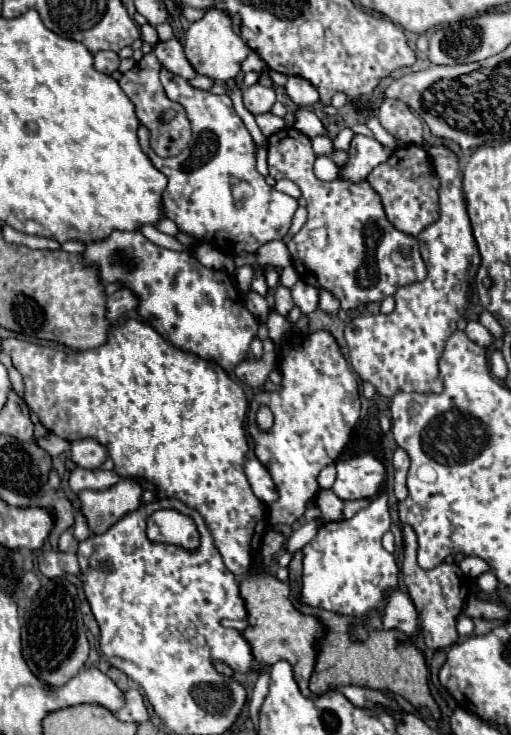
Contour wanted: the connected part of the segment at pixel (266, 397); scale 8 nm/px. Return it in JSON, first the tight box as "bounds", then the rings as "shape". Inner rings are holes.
{"bounds":[249,332,360,524],"shape":[[[311,332],[309,336],[291,336],[289,340],[289,352],[285,356],[281,356],[279,360],[279,370],[283,375],[283,388],[279,392],[257,392],[251,406],[249,406],[249,434],[251,440],[255,444],[255,456],[257,460],[267,468],[267,472],[271,474],[279,498],[277,502],[269,504],[269,520],[271,524],[293,524],[297,522],[305,510],[309,500],[313,500],[313,496],[319,494],[319,482],[317,476],[319,472],[337,460],[337,456],[341,454],[341,450],[347,446],[355,424],[360,418],[360,391],[355,373],[352,371],[345,358],[339,352],[339,346],[335,342],[335,338],[329,332]],[[259,404],[267,404],[275,416],[275,424],[271,428],[271,432],[259,432],[257,424],[255,424],[255,412],[259,408]]]}

